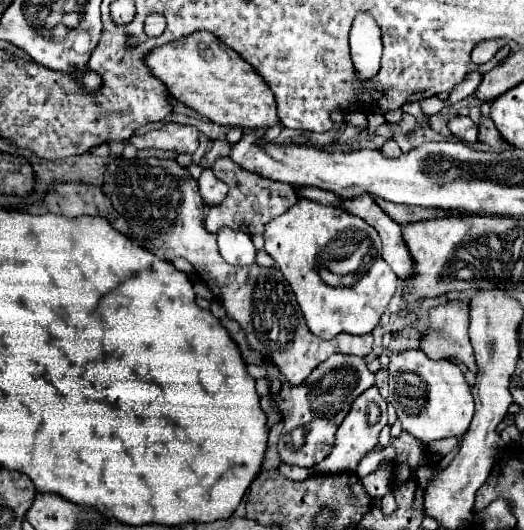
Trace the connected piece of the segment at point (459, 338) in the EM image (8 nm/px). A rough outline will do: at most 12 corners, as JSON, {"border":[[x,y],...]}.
{"border":[[468,303],[430,309],[420,351],[434,361],[470,361]]}

